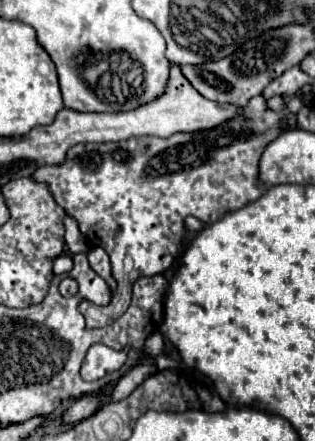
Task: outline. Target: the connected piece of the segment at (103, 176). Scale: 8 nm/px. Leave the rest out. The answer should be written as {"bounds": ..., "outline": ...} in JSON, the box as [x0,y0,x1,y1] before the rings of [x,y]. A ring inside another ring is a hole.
{"bounds":[33,96,299,328],"outline":[[[255,96],[239,116],[217,128],[191,134],[173,134],[169,138],[139,136],[107,144],[77,144],[67,152],[67,160],[61,166],[41,166],[33,174],[33,180],[49,184],[57,204],[79,222],[83,236],[91,244],[103,246],[111,258],[111,274],[117,280],[117,304],[107,308],[79,308],[89,328],[107,326],[129,308],[131,286],[137,278],[161,274],[173,264],[185,236],[183,220],[189,214],[195,214],[201,222],[215,222],[225,212],[243,208],[247,202],[255,202],[265,192],[265,184],[259,182],[259,158],[267,144],[281,134],[281,120],[287,120],[287,130],[299,128],[297,116],[289,112],[287,104],[277,112],[267,108],[263,96]],[[229,132],[235,132],[235,140],[231,142],[223,138]]]}

